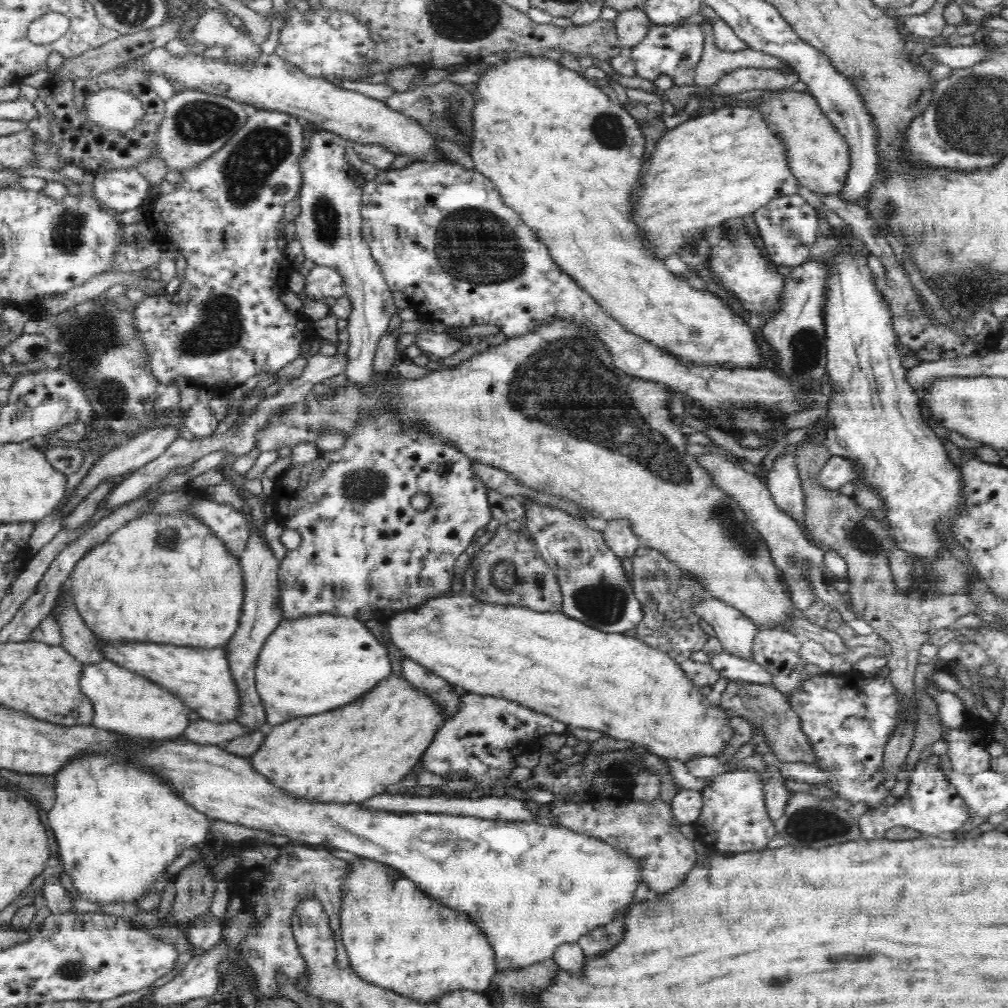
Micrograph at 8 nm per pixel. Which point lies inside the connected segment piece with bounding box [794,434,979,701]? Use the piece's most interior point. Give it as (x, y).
(906, 622)

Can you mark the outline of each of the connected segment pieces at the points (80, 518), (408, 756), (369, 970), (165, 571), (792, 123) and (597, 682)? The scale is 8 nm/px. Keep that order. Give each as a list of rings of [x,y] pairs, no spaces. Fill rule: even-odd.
[[[113,479],[102,481],[92,492],[89,492],[78,504],[77,507],[62,520],[62,529],[77,529],[98,510],[104,497],[112,488]]]
[[[390,673],[388,678],[378,682],[376,688],[372,688],[366,694],[362,694],[352,704],[346,704],[342,708],[336,708],[336,710],[330,710],[330,712],[322,712],[322,714],[299,716],[290,719],[288,722],[267,728],[264,743],[261,744],[257,752],[254,752],[254,755],[250,756],[250,760],[255,770],[261,772],[263,776],[266,776],[271,782],[277,784],[278,787],[286,786],[286,790],[294,790],[294,794],[310,794],[310,798],[326,798],[326,803],[362,803],[373,796],[386,793],[388,786],[400,783],[417,766],[422,754],[425,754],[427,748],[434,741],[437,730],[444,723],[444,718],[445,710],[442,710],[442,703],[438,703],[432,695],[418,689],[418,686],[412,685],[404,676],[398,678],[393,673]]]
[[[361,857],[359,861],[354,861],[349,866],[350,874],[346,877],[346,890],[342,891],[341,909],[339,910],[339,920],[341,921],[341,937],[343,945],[346,947],[349,964],[352,969],[370,983],[376,983],[378,986],[386,987],[386,989],[393,989],[396,993],[404,995],[415,1001],[422,1002],[438,1002],[441,996],[454,992],[455,990],[466,989],[482,993],[488,987],[494,987],[492,978],[496,970],[496,961],[494,961],[494,949],[488,943],[488,937],[480,931],[480,927],[470,920],[466,912],[460,912],[452,909],[450,906],[438,901],[438,898],[430,897],[426,892],[420,892],[422,887],[414,884],[412,880],[406,878],[403,874],[398,872],[398,869],[390,865],[378,862],[374,859]]]
[[[178,510],[175,513],[144,513],[126,521],[121,527],[110,533],[106,542],[99,543],[90,549],[76,564],[68,578],[68,589],[76,608],[88,628],[96,638],[106,642],[150,641],[155,643],[174,643],[176,646],[223,647],[234,636],[242,614],[244,598],[246,598],[246,577],[242,570],[240,558],[230,553],[229,547],[218,534],[214,534],[210,526],[203,523],[194,514]]]
[[[801,86],[784,88],[782,92],[766,90],[762,92],[756,91],[755,93],[756,95],[772,93],[772,98],[766,98],[766,102],[758,102],[756,110],[766,110],[766,114],[770,114],[770,118],[774,118],[774,122],[778,122],[778,126],[782,126],[782,130],[786,130],[786,138],[790,138],[790,146],[794,146],[793,175],[798,179],[798,182],[802,183],[804,188],[808,188],[810,192],[819,194],[819,196],[840,193],[849,174],[851,166],[851,156],[849,154],[851,150],[843,135],[827,119],[817,100]]]
[[[448,591],[430,598],[417,609],[394,614],[385,626],[388,637],[404,657],[458,684],[454,686],[458,690],[516,701],[560,722],[574,724],[574,727],[600,730],[617,741],[630,740],[662,758],[676,758],[686,764],[696,756],[718,756],[725,752],[734,737],[730,714],[714,706],[698,685],[690,681],[684,667],[680,667],[682,664],[674,661],[666,651],[654,649],[624,633],[606,633],[586,626],[561,610],[534,612],[523,606],[486,604],[465,591]],[[436,622],[438,628],[434,630],[432,626]]]

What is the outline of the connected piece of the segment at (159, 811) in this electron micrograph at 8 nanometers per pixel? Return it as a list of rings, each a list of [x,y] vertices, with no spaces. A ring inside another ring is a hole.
[[[84,754],[74,760],[68,761],[64,768],[58,772],[56,778],[56,798],[55,804],[50,813],[48,813],[48,822],[52,828],[58,844],[59,860],[62,862],[65,872],[72,878],[74,889],[78,891],[78,898],[86,898],[100,906],[110,902],[136,902],[142,896],[154,891],[153,885],[162,878],[166,879],[166,871],[169,864],[172,864],[183,850],[190,847],[200,847],[209,842],[210,823],[213,822],[206,814],[198,811],[197,808],[187,804],[182,797],[176,795],[176,791],[169,786],[160,776],[155,776],[147,770],[139,768],[133,764],[129,758],[119,758],[115,754]]]

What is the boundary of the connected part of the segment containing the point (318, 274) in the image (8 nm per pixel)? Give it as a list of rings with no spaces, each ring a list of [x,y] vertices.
[[[316,265],[306,276],[306,287],[300,294],[319,302],[324,298],[338,299],[347,294],[346,283],[334,267]]]

